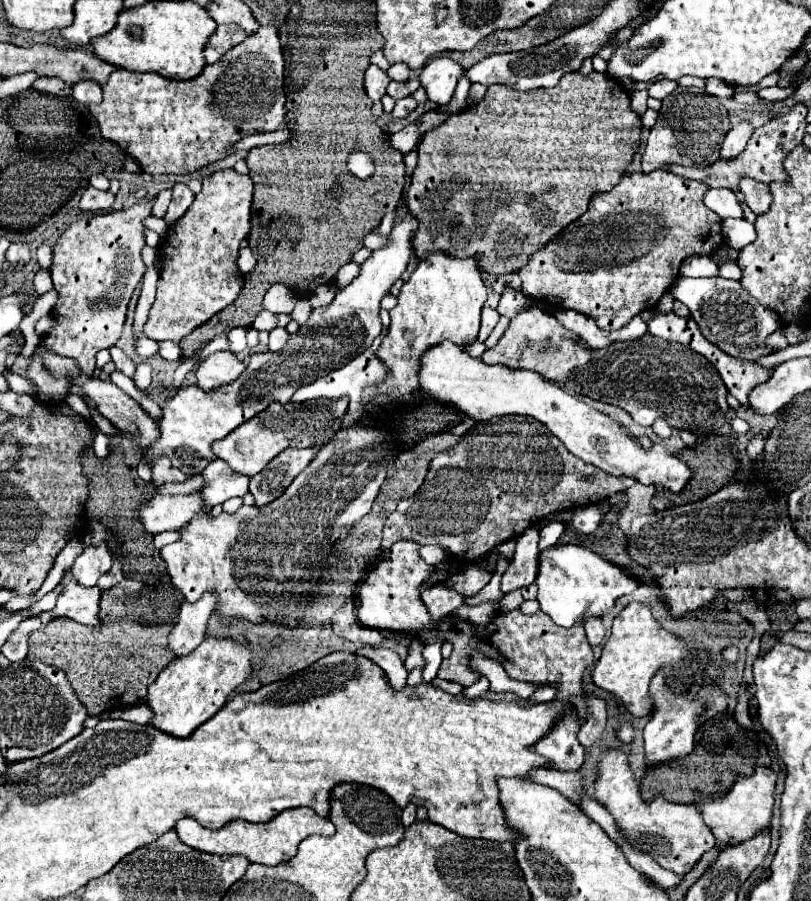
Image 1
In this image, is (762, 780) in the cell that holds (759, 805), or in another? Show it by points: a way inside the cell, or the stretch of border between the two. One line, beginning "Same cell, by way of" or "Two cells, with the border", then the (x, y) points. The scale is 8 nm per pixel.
Same cell, by way of (758, 793)

